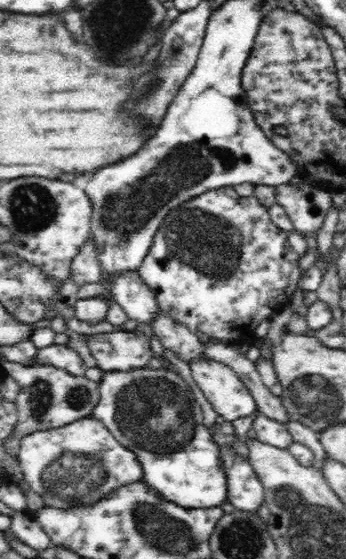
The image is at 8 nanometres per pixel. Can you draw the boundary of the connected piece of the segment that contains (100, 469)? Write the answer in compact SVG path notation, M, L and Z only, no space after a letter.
M91 416L32 431L22 437L18 452L24 482L28 490L40 498L42 508L68 510L94 505L119 488L141 479L140 464L135 455Z

